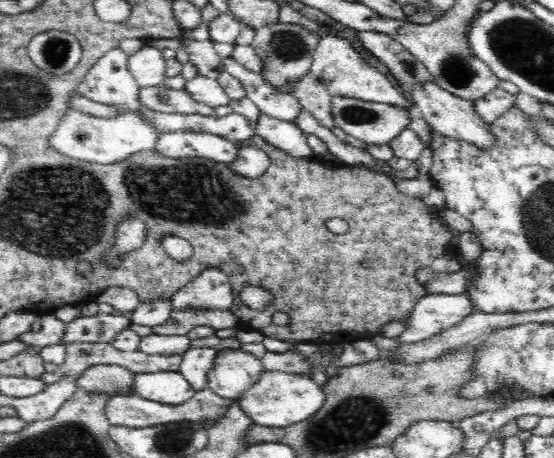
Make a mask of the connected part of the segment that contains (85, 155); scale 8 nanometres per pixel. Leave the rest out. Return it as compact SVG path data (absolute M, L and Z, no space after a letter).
M68 100L68 109L64 114L64 118L60 120L56 132L50 137L50 146L61 154L70 156L86 162L98 162L98 164L112 164L112 162L120 162L124 158L131 157L136 152L148 152L155 148L159 133L154 125L150 125L146 119L142 119L138 106L128 105L121 109L114 118L100 118L86 114L76 109L70 108L71 100Z

